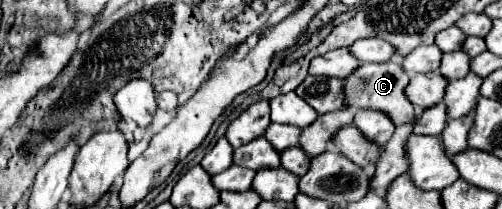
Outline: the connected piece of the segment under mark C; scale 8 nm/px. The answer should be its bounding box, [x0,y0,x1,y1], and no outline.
[345,62,415,126]

